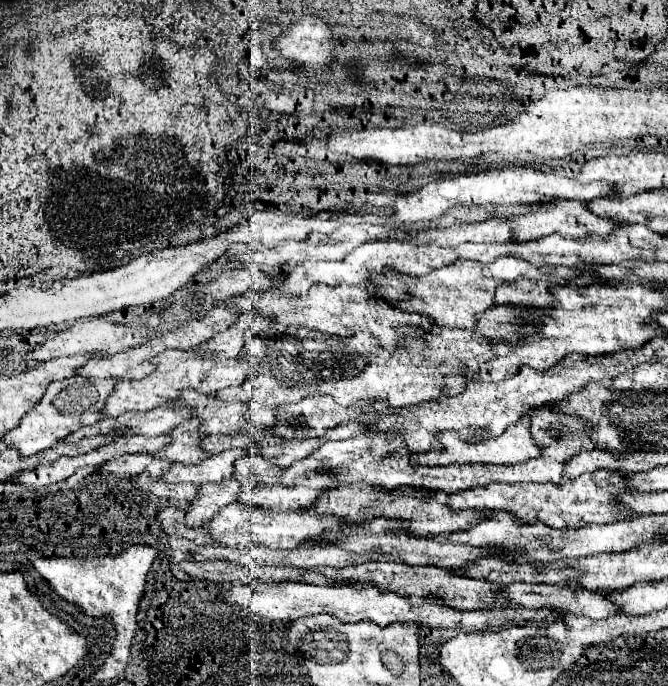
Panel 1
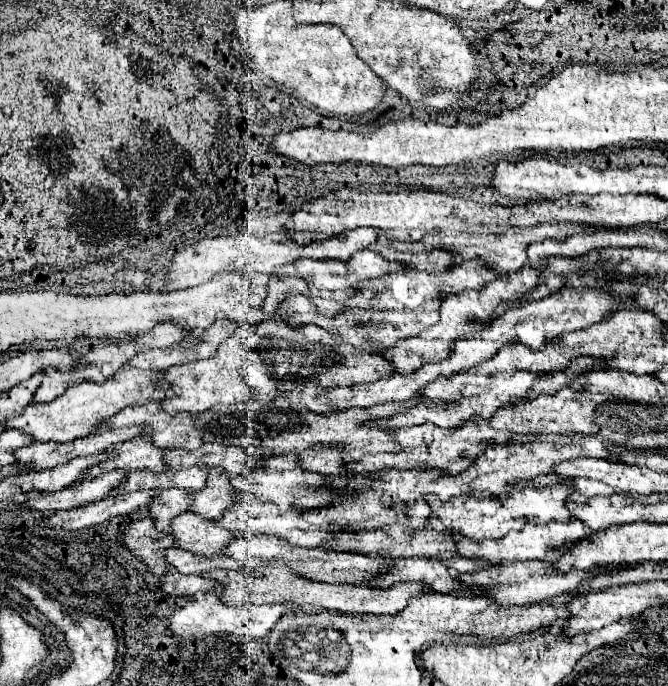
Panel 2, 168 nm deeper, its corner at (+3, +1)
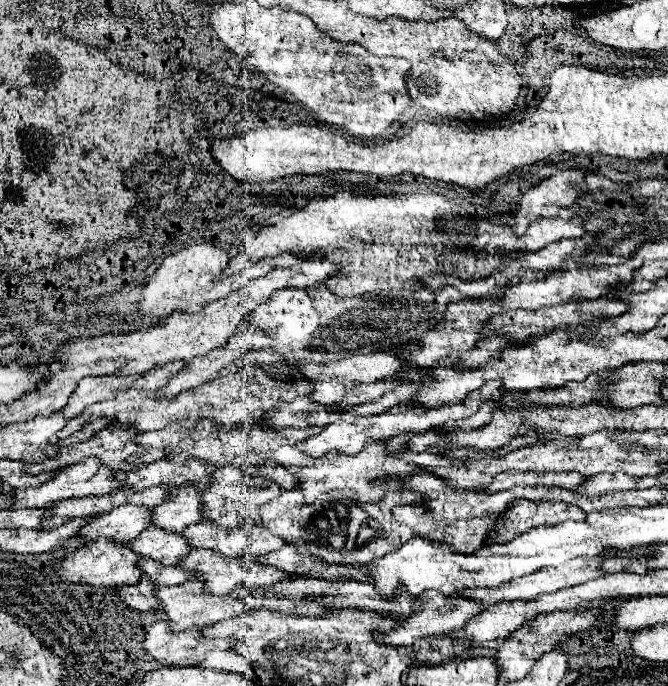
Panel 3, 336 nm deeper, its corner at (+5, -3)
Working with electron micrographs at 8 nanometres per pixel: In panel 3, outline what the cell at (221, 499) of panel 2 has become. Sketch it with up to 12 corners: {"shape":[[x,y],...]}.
{"shape":[[172,488],[152,510],[152,524],[172,532],[200,520],[200,492]]}

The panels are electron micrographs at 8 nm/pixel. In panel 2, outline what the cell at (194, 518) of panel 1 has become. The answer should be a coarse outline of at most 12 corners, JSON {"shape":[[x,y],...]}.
{"shape":[[158,490],[148,504],[156,530],[166,532],[186,512],[192,494]]}

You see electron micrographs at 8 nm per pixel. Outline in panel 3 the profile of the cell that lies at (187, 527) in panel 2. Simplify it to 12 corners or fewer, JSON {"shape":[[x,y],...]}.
{"shape":[[156,526],[128,546],[146,558],[176,566],[192,546],[182,534]]}

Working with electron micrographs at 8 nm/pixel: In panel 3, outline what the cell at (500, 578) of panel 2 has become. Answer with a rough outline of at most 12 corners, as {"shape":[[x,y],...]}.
{"shape":[[424,592],[424,604],[376,642],[408,646],[462,630],[486,606]]}

